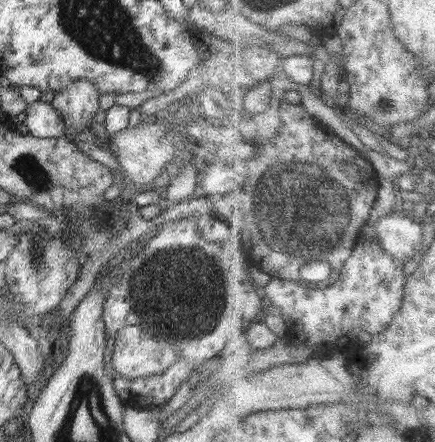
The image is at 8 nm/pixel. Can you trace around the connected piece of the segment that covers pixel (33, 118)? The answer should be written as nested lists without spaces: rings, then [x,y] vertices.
[[[42,100],[28,103],[26,119],[23,123],[30,135],[35,138],[58,138],[66,136],[68,126],[63,122],[61,114],[50,102]]]

